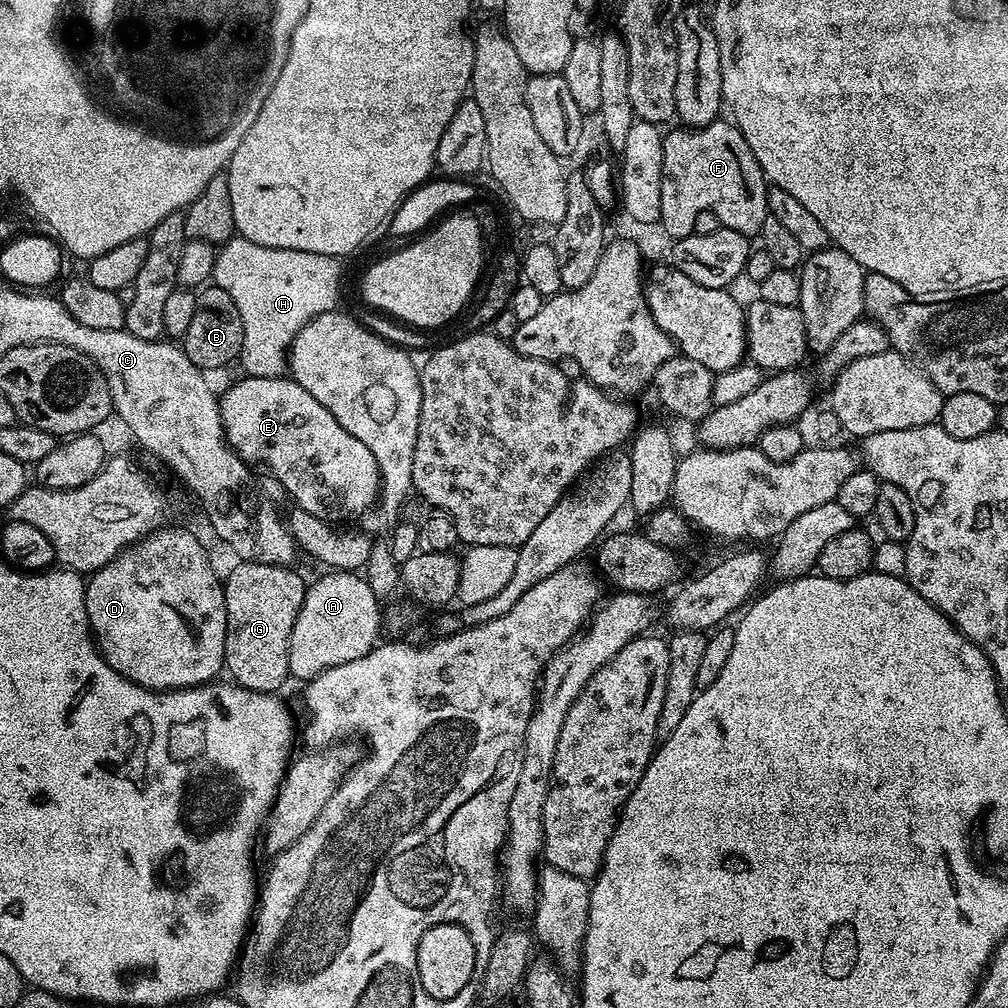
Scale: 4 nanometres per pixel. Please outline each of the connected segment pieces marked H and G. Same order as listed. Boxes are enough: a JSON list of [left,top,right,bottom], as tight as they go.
[[212,238,340,378],[223,558,306,694]]

